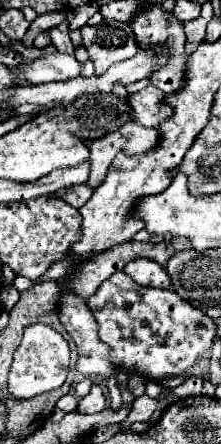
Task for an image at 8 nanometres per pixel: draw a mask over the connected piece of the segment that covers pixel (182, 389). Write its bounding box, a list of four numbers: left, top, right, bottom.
[157,377,204,401]

